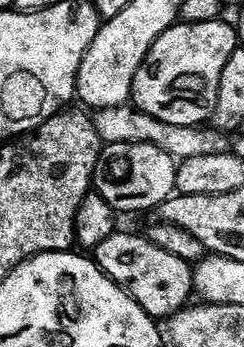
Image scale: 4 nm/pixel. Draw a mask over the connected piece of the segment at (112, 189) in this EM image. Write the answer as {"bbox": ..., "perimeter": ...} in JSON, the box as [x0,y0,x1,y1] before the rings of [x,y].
{"bbox":[93,141,176,214],"perimeter":[[[109,141],[100,148],[99,158],[95,164],[93,189],[115,209],[116,214],[139,213],[142,209],[154,210],[164,199],[175,193],[176,164],[176,158],[170,157],[165,151],[161,151],[161,147],[157,147],[153,143],[117,143],[116,141]]]}

